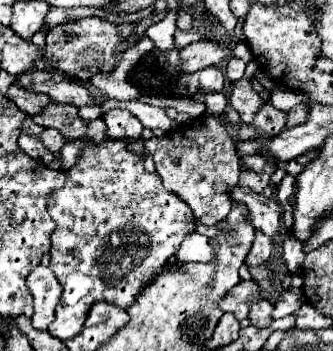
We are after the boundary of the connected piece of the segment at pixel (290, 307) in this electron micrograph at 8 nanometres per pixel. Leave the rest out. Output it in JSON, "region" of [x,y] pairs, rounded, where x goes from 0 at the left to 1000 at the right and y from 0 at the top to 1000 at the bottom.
{"region":[[[871,821],[859,838],[847,838],[847,843],[835,849],[817,900],[823,900],[823,906],[853,906],[859,895],[889,889],[907,866],[919,866],[919,849],[913,849],[907,821]]]}

